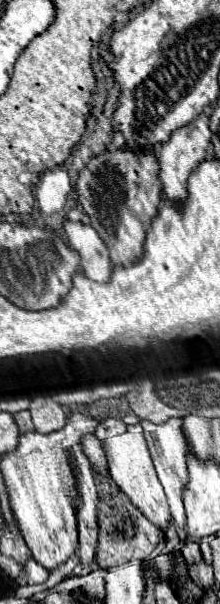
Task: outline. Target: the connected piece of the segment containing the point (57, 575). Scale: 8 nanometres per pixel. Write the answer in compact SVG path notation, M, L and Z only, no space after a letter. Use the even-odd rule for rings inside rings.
M72 555L66 563L62 563L62 567L58 567L58 569L54 569L52 573L50 573L50 577L46 579L46 583L48 583L48 587L52 587L52 585L56 585L56 583L60 583L66 575L70 575L70 571L78 565L80 561L78 561L78 557L76 555Z

